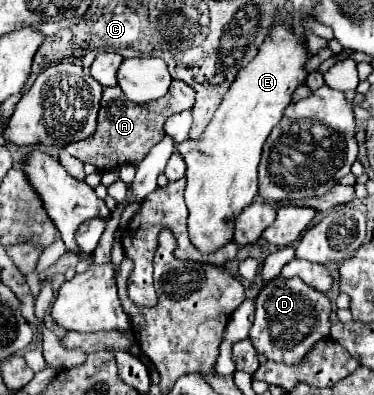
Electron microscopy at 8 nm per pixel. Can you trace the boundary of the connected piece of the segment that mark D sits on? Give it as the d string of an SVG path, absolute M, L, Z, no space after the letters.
M274 278L258 294L256 316L248 334L258 354L284 364L300 364L314 344L330 334L332 306L326 294L316 292L300 278Z

